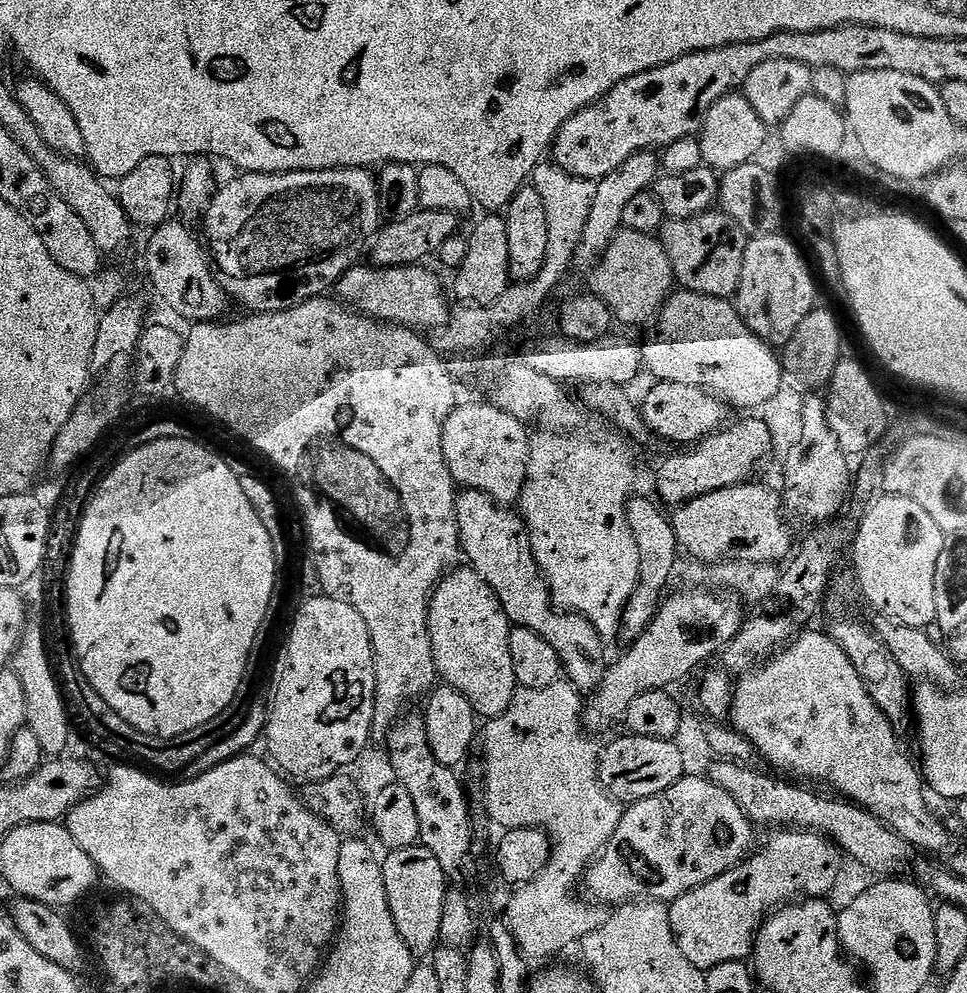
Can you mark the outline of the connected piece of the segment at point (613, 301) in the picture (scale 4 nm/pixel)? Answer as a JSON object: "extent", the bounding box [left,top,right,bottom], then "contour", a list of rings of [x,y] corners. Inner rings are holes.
{"extent":[588,230,674,324],"contour":[[[621,230],[617,232],[616,237],[610,242],[610,246],[604,251],[604,255],[596,261],[591,269],[588,284],[591,295],[597,296],[612,312],[617,321],[624,324],[644,324],[647,320],[655,321],[660,315],[660,309],[663,308],[668,297],[674,291],[674,277],[670,258],[666,258],[666,250],[660,244],[655,235],[647,232],[629,232]]]}

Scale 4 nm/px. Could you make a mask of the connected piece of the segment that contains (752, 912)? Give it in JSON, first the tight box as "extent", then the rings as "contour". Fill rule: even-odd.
{"extent":[671,830,842,970],"contour":[[[780,830],[768,840],[768,845],[759,852],[753,851],[747,860],[726,874],[682,894],[671,901],[672,929],[678,946],[696,968],[707,970],[722,966],[722,962],[744,962],[751,957],[756,946],[756,933],[773,910],[787,905],[800,897],[824,898],[840,876],[842,853],[827,836],[814,831]]]}

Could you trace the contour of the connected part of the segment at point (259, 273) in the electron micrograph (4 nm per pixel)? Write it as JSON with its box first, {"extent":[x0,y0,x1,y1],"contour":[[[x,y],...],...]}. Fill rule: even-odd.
{"extent":[204,168,382,314],"contour":[[[327,168],[321,172],[245,172],[237,174],[228,184],[223,185],[212,197],[204,216],[204,236],[211,263],[218,273],[220,287],[233,301],[245,304],[248,310],[259,314],[262,312],[281,312],[297,308],[308,300],[314,300],[325,295],[327,290],[335,289],[336,284],[351,268],[361,263],[360,255],[369,251],[370,245],[376,239],[376,233],[382,227],[380,215],[380,195],[376,186],[376,176],[367,168]]]}

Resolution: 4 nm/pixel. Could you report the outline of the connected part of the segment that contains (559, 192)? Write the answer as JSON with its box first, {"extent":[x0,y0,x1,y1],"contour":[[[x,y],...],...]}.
{"extent":[491,162,596,329],"contour":[[[555,162],[537,164],[530,177],[530,184],[538,190],[538,195],[546,206],[546,226],[550,233],[550,240],[546,245],[546,262],[542,262],[542,270],[538,270],[538,274],[531,280],[513,283],[504,291],[502,298],[498,298],[495,304],[491,305],[492,323],[497,329],[512,328],[515,324],[530,319],[563,280],[568,267],[573,267],[576,247],[580,245],[582,230],[586,226],[586,218],[590,216],[590,206],[594,202],[596,181],[570,174],[559,168]]]}

